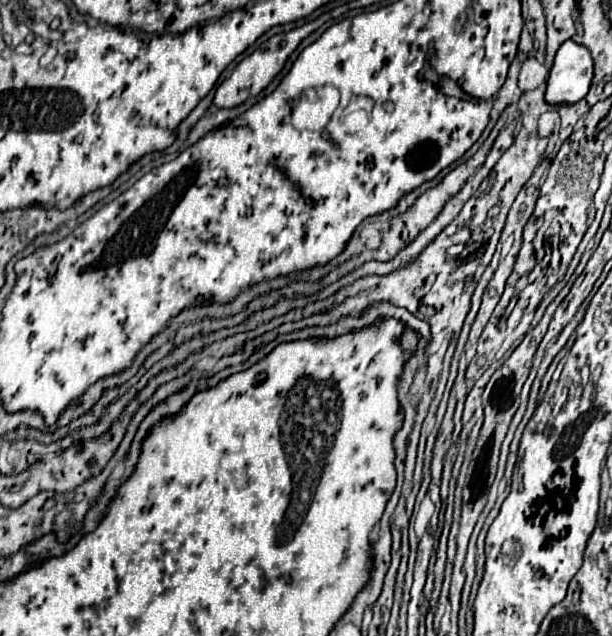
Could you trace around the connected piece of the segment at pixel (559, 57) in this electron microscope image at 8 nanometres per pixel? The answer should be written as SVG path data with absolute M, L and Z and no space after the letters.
M566 40L554 58L554 66L548 76L546 100L550 104L574 104L582 100L590 88L594 76L594 60L586 46Z

